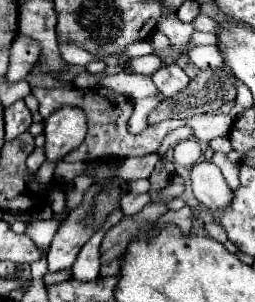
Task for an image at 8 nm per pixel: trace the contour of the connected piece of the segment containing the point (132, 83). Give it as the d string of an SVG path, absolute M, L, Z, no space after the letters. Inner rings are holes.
M118 72L114 76L106 76L100 80L102 86L110 86L110 90L120 92L130 96L132 100L138 98L150 98L150 96L160 96L160 90L156 88L156 84L152 82L150 76L142 76L142 74L126 74L126 72Z

